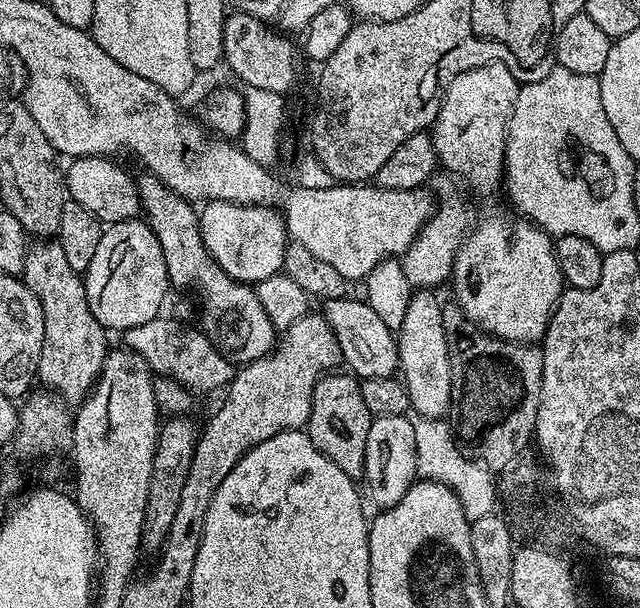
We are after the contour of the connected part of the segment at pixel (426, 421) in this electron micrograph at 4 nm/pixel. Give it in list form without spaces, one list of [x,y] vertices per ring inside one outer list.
[[[412,413],[410,418],[415,431],[418,475],[426,481],[439,482],[451,487],[470,521],[494,513],[499,498],[496,477],[476,459],[468,458],[462,453],[450,423],[441,418],[427,418],[416,413]]]

